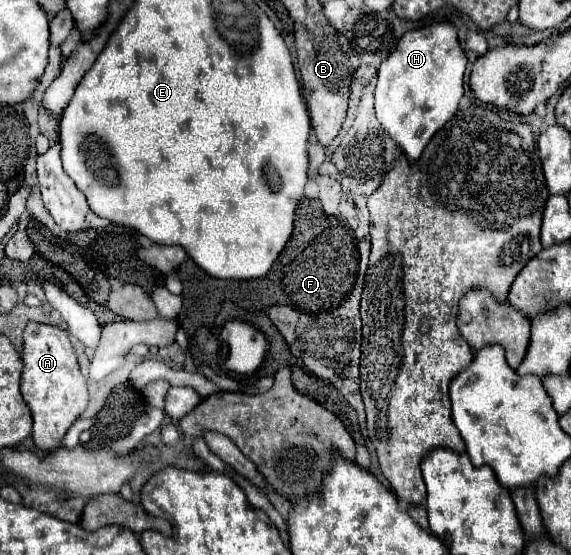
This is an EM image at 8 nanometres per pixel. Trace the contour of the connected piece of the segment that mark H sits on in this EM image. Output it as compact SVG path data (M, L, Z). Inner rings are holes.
M435 22L425 28L409 30L397 44L395 52L389 54L379 66L379 78L377 78L377 90L375 90L375 110L377 118L383 126L383 130L399 144L399 148L409 156L411 162L415 162L433 134L455 116L459 100L463 98L463 74L465 74L465 52L459 44L457 28L451 22Z

